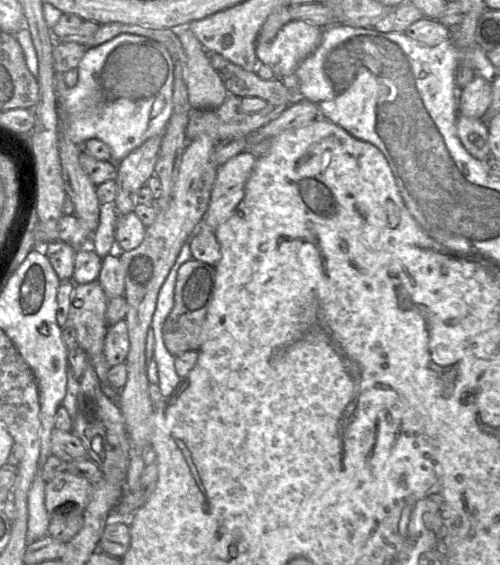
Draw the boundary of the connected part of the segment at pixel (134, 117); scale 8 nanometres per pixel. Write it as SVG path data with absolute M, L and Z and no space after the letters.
M122 33L111 40L96 46L86 49L86 52L82 59L80 60L78 66L78 82L73 88L67 88L62 95L59 95L58 101L58 115L59 115L59 129L63 127L63 131L69 137L69 139L79 145L83 146L85 141L95 138L103 141L108 145L111 151L112 159L111 161L118 163L122 159L124 159L131 151L135 148L142 145L146 140L156 135L163 135L167 123L171 117L173 110L173 81L174 81L174 73L173 73L173 61L172 58L166 49L166 47L153 39L148 37Z

